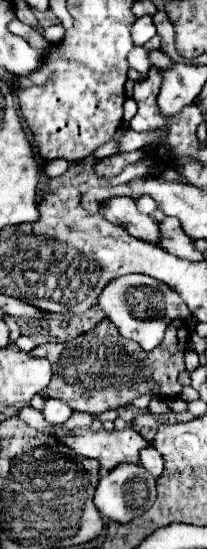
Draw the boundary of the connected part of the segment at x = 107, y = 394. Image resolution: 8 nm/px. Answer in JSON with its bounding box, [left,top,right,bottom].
[32,318,188,414]

